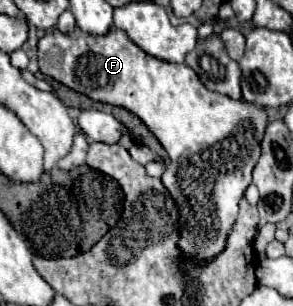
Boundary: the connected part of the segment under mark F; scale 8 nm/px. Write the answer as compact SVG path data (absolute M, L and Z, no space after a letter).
M75 27L71 33L61 33L59 29L47 31L39 39L37 61L43 75L53 77L55 81L87 95L89 99L129 109L153 131L171 159L161 181L175 197L175 203L181 211L183 229L179 247L187 257L199 261L205 261L207 257L219 253L219 249L223 249L225 245L227 229L231 229L231 221L235 221L237 217L237 203L251 183L253 169L261 155L261 141L267 129L265 107L209 91L189 65L169 63L145 53L129 39L125 31L117 27L111 27L105 35L91 35L79 27Z

